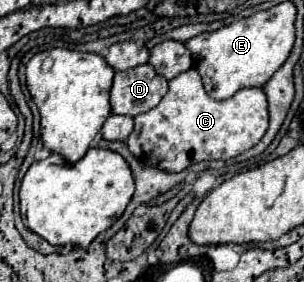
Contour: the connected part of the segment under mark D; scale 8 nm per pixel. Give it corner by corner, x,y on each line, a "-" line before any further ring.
148,63
116,73
110,91
112,113
136,117
156,107
166,93
168,81

